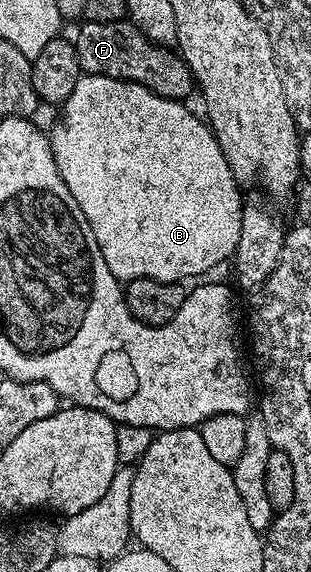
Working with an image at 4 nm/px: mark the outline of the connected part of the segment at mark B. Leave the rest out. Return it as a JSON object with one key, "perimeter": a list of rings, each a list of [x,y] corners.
{"perimeter":[[[81,74],[76,81],[76,89],[61,104],[62,116],[58,119],[54,131],[49,132],[52,153],[56,157],[56,169],[60,169],[60,177],[64,177],[64,185],[68,185],[68,193],[76,197],[76,205],[88,217],[92,237],[96,237],[96,245],[100,245],[100,253],[104,253],[104,261],[108,261],[108,269],[119,281],[131,279],[151,279],[161,283],[181,283],[190,281],[193,275],[202,275],[222,262],[229,260],[240,241],[240,221],[242,220],[242,195],[240,184],[235,179],[224,153],[220,149],[218,139],[209,122],[201,114],[193,115],[186,108],[185,102],[160,97],[152,93],[152,89],[144,89],[144,85],[136,85],[132,81],[100,77],[98,75]]]}

